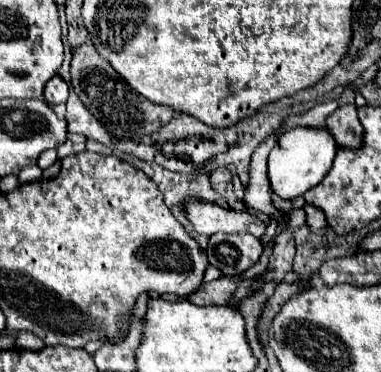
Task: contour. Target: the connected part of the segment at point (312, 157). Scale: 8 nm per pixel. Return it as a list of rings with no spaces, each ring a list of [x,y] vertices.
[[[295,127],[281,135],[273,151],[269,153],[269,181],[273,193],[283,199],[293,199],[303,195],[307,189],[321,183],[321,179],[329,173],[331,163],[337,153],[337,143],[327,129],[313,127]]]

